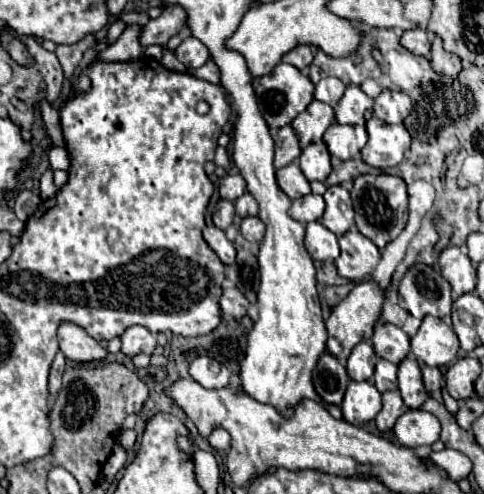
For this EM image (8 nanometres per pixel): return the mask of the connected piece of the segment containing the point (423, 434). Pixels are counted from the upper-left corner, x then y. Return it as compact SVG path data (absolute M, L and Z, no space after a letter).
M408 410L394 424L394 436L402 446L432 446L440 438L440 422L424 410Z

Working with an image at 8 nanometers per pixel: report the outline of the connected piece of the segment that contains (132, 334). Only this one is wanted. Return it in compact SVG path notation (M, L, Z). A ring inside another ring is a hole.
M130 326L120 336L122 340L122 352L126 356L136 356L140 352L152 354L156 348L156 338L144 328L144 326Z

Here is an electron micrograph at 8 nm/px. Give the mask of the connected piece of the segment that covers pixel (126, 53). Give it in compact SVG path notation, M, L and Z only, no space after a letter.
M126 26L122 36L112 46L102 50L98 54L98 58L106 60L106 62L138 60L142 56L142 46L138 44L138 34L140 34L140 26Z

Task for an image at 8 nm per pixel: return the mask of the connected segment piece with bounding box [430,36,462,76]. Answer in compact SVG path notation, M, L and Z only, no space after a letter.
M438 36L432 42L432 60L430 60L430 64L438 74L444 74L444 76L458 76L458 72L462 70L460 58L446 52L442 48L442 40Z

